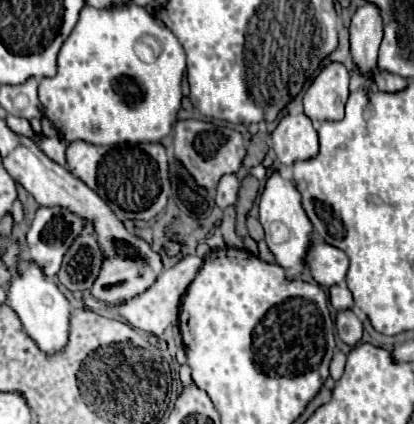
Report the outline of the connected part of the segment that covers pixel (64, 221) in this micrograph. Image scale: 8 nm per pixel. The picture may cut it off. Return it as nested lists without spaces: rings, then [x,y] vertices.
[[[41,206],[35,212],[35,218],[31,222],[31,228],[27,232],[27,244],[29,244],[29,260],[39,262],[39,266],[43,268],[43,272],[53,278],[63,262],[65,252],[69,250],[69,246],[75,242],[77,236],[83,234],[87,220],[79,214],[73,214],[61,206]]]

